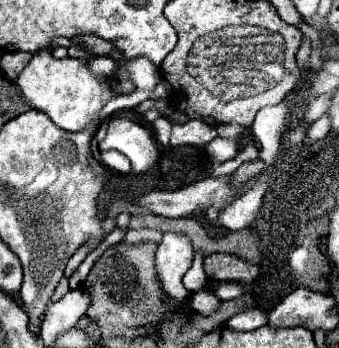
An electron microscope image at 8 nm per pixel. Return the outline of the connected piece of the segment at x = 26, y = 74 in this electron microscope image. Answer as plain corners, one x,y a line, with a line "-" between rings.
41,50
33,54
31,62
19,74
17,86
21,88
23,98
31,104
31,108
45,112
55,126
67,132
85,130
87,126
91,126
91,122
99,120
99,112
111,98
135,90
135,84
131,82
129,72
125,68
125,58
119,58
117,64
117,92
115,92
113,80
107,76
93,74
93,70
89,68
89,60
71,58
71,56
57,60
49,54
49,50

